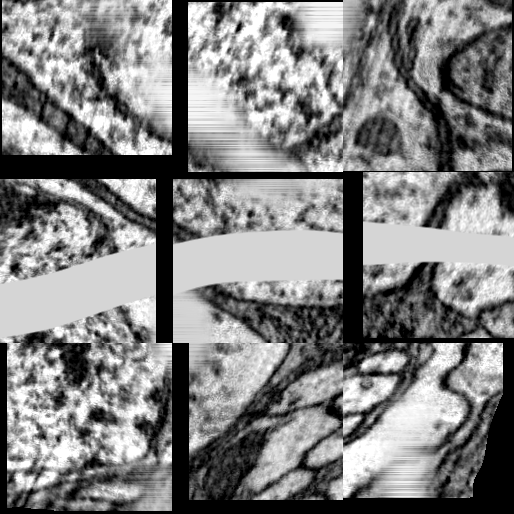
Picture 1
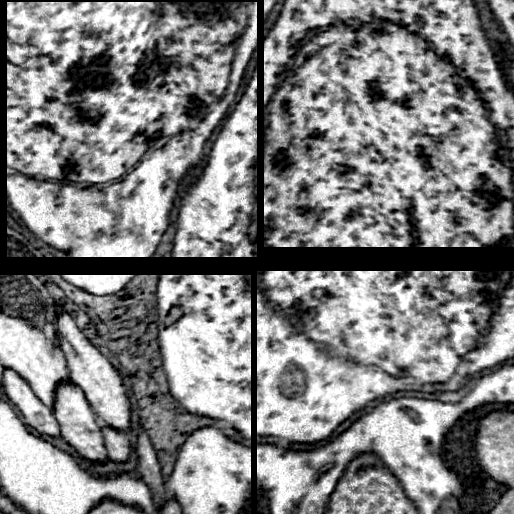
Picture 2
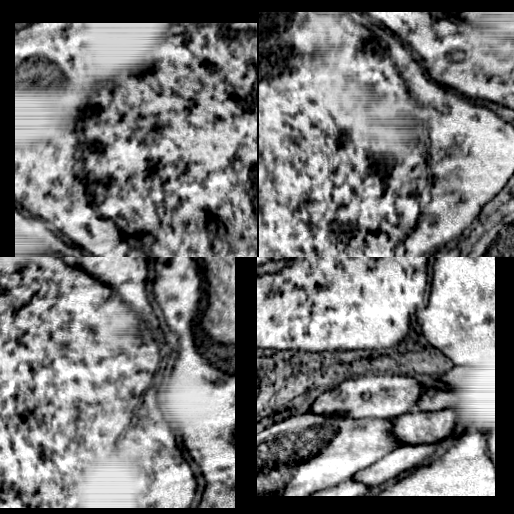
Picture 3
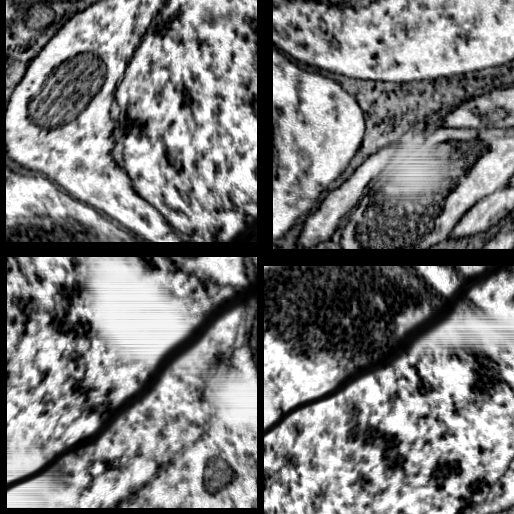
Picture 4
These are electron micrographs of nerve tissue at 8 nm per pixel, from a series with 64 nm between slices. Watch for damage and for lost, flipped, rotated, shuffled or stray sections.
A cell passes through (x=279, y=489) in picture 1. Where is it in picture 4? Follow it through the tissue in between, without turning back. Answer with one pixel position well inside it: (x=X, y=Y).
(x=496, y=208)

